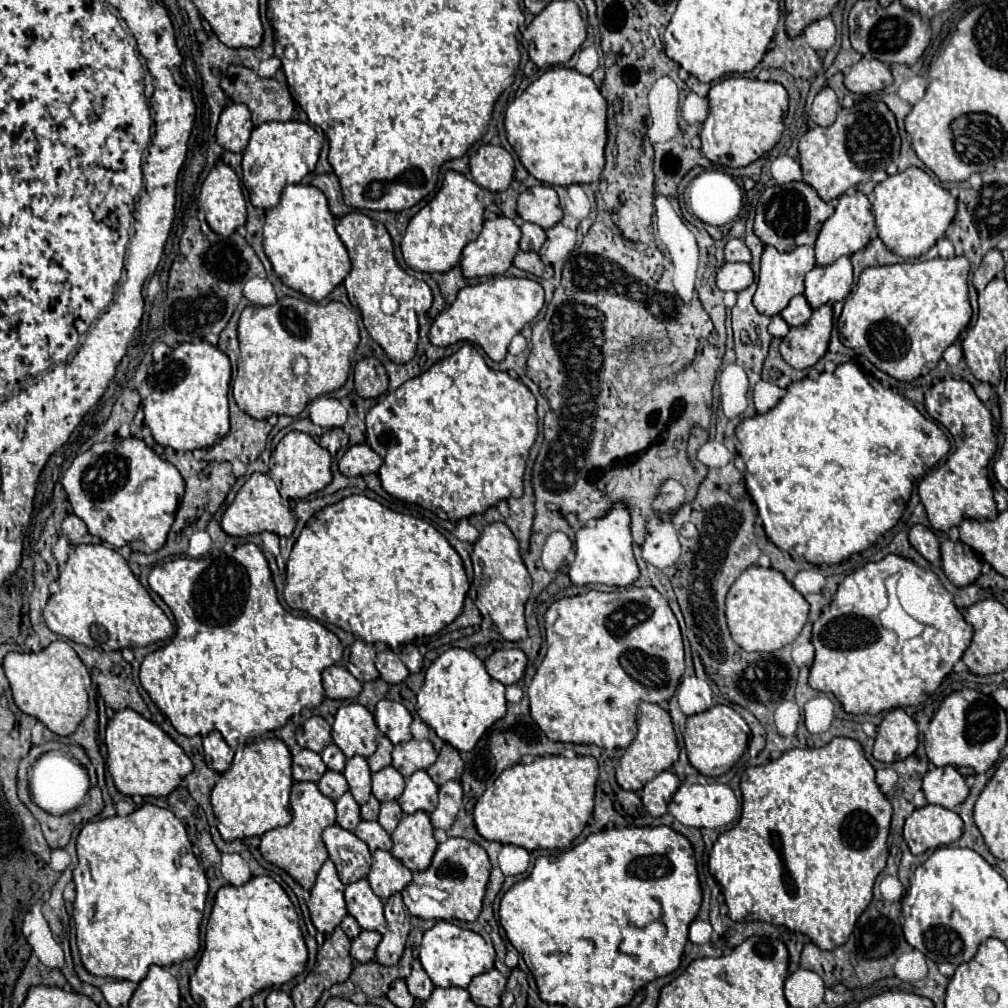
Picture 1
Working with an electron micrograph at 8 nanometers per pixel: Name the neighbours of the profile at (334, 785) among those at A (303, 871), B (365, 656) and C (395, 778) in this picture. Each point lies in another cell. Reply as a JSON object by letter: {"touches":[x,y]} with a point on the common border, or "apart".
{"A":{"touches":[323,793]},"B":"apart","C":"apart"}

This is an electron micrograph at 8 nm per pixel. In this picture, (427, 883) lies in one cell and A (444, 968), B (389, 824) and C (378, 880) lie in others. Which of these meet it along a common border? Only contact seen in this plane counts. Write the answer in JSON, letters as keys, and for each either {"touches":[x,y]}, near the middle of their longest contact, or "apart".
{"A":{"touches":[443,919]},"B":"apart","C":{"touches":[408,883]}}

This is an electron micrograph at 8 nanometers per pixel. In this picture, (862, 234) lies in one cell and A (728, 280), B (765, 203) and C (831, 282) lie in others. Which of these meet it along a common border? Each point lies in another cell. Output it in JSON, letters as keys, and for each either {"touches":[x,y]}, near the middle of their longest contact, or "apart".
{"A":"apart","B":{"touches":[823,223]},"C":{"touches":[834,261]}}

